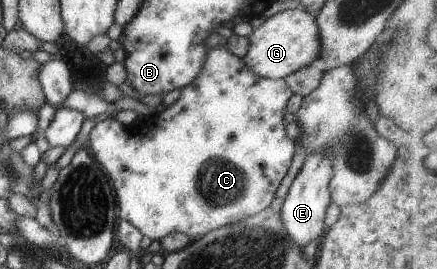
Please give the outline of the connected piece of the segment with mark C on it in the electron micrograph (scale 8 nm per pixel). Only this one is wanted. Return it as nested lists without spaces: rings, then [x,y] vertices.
[[[220,45],[216,49],[208,48],[205,51],[202,68],[199,69],[198,74],[190,81],[190,84],[181,89],[180,98],[170,107],[164,108],[158,115],[151,114],[146,117],[141,127],[124,126],[112,116],[94,125],[87,137],[86,147],[110,180],[119,206],[117,209],[118,220],[132,224],[142,237],[147,237],[151,241],[158,241],[170,233],[185,234],[191,239],[196,239],[198,235],[204,236],[220,227],[243,221],[263,211],[270,205],[278,185],[290,168],[291,158],[295,153],[296,143],[288,139],[284,123],[282,123],[285,104],[292,95],[293,92],[286,86],[283,78],[270,80],[253,75],[248,69],[245,69],[240,58],[231,55],[226,48]]]

